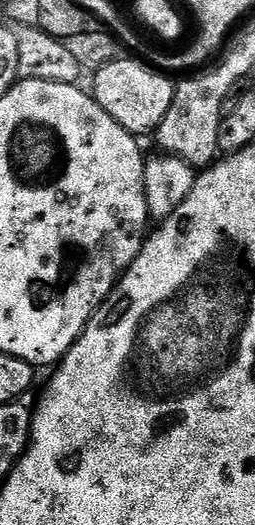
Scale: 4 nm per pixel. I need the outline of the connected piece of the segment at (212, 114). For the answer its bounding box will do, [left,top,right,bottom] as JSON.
[156,64,239,171]

